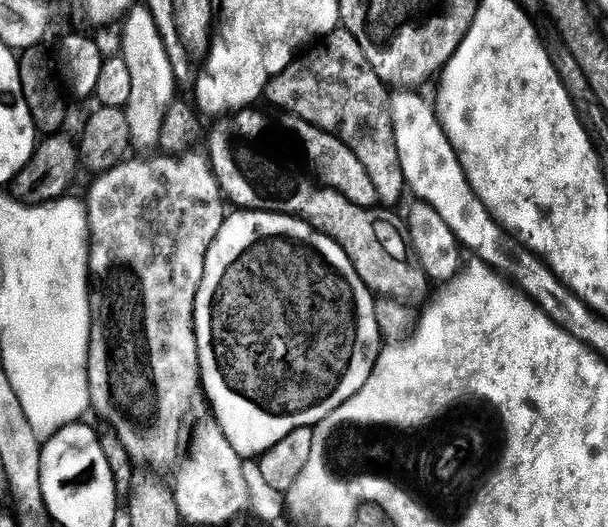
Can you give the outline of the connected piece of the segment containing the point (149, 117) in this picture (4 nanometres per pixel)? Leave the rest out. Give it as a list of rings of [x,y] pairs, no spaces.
[[[151,16],[143,17],[143,21],[125,22],[127,25],[122,29],[120,49],[120,56],[124,63],[128,63],[128,75],[132,79],[132,95],[128,95],[128,103],[124,108],[128,119],[130,144],[135,150],[150,149],[161,142],[166,113],[176,100],[176,80],[161,31]]]

